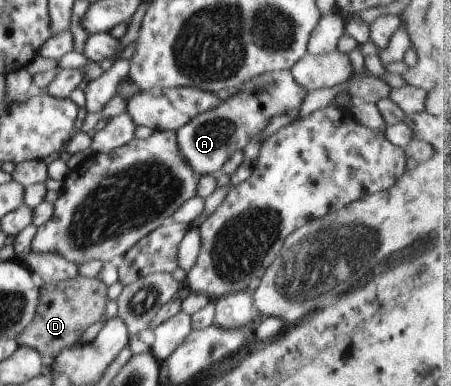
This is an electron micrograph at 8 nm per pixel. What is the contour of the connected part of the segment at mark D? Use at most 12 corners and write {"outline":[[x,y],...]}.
{"outline":[[78,274],[44,285],[16,340],[47,368],[105,318],[107,286]]}

